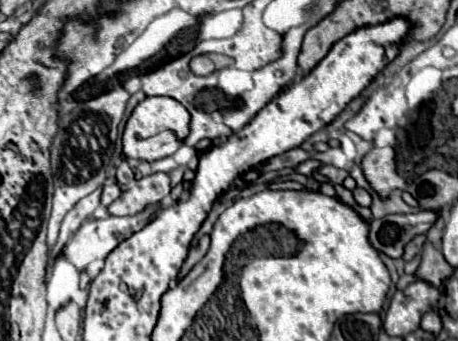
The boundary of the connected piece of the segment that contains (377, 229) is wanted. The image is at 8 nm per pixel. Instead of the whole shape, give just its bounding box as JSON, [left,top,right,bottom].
[369,211,439,257]

